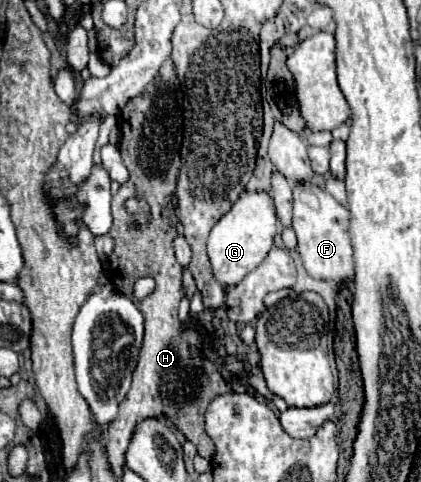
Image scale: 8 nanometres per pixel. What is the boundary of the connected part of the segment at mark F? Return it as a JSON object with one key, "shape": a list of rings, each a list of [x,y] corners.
{"shape":[[[312,181],[294,183],[294,213],[292,227],[298,237],[298,253],[310,277],[314,279],[330,279],[334,283],[352,281],[354,277],[354,261],[352,261],[352,243],[348,235],[348,219],[350,213],[332,195],[320,189]]]}

